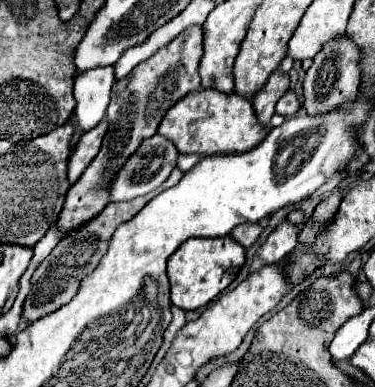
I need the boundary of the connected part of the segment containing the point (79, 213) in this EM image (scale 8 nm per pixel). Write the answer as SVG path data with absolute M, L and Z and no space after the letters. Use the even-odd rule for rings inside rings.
M189 26L165 48L157 50L151 58L135 66L133 72L125 78L125 88L123 80L117 80L113 84L113 98L105 112L105 120L109 124L107 134L103 138L99 154L87 166L77 184L73 184L67 192L65 206L57 220L63 234L69 232L69 228L77 228L77 224L85 224L85 220L91 220L93 216L97 216L97 212L101 212L101 208L105 208L105 188L109 186L109 180L113 180L113 176L119 172L121 164L125 164L125 160L139 148L141 140L157 132L161 118L175 102L179 102L185 94L201 88L199 62L203 56L203 34L203 26Z

